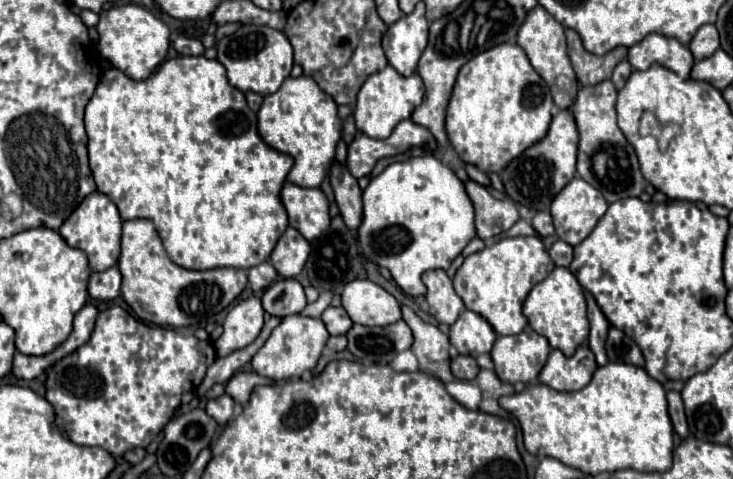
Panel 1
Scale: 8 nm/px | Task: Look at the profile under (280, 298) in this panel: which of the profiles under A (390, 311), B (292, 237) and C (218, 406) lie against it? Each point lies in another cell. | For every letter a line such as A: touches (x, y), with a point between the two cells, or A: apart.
A: apart
B: touches (286, 277)
C: apart

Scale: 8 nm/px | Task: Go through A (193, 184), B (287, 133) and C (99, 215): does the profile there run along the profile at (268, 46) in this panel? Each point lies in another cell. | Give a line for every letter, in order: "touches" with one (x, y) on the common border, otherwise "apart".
A: touches (227, 76)
B: touches (278, 87)
C: apart

